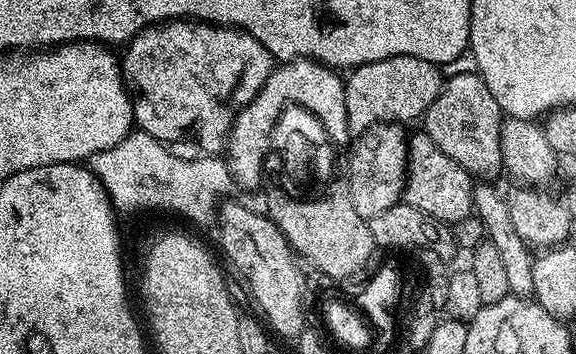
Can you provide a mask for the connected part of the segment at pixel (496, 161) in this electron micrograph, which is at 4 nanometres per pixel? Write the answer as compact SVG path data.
M475 71L456 72L445 79L438 98L430 102L422 117L422 131L429 136L458 166L462 166L474 178L488 182L492 176L501 175L504 167L502 146L500 145L500 126L502 113L498 102L490 94L486 82Z

